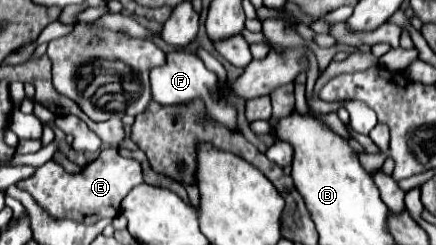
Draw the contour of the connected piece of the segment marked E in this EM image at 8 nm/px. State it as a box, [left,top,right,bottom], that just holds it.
[17,149,142,223]

